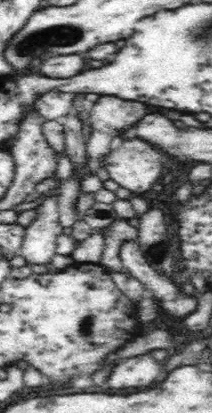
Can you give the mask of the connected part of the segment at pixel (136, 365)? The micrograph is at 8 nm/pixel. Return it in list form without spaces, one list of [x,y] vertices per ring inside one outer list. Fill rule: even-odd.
[[[151,355],[131,357],[119,361],[111,375],[107,385],[113,389],[133,389],[133,387],[147,387],[155,383],[161,375],[161,363],[151,359]]]

